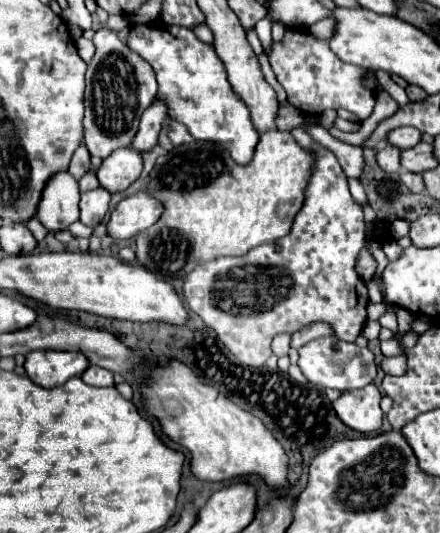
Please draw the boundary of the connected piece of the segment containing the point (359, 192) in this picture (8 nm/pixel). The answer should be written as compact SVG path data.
M348 179L348 187L350 187L350 193L352 193L354 201L366 205L366 195L364 195L364 189L362 189L360 181L358 179Z

